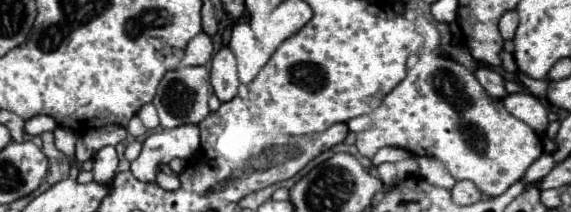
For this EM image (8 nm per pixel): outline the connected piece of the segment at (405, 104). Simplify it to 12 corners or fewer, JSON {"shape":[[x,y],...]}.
{"shape":[[442,56],[418,62],[356,134],[438,158],[500,196],[544,152],[528,124]]}

